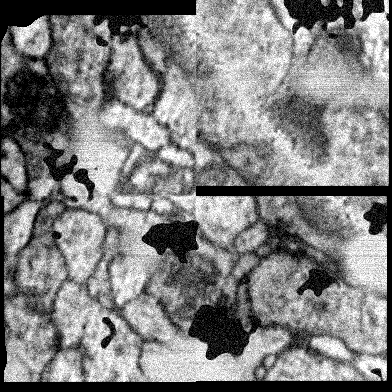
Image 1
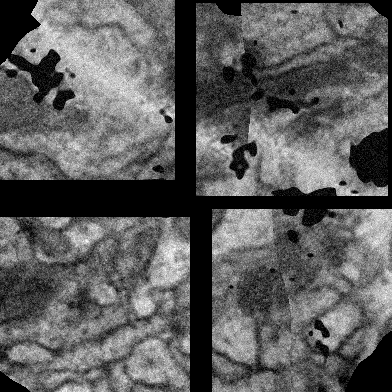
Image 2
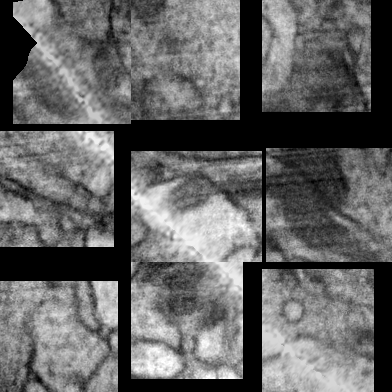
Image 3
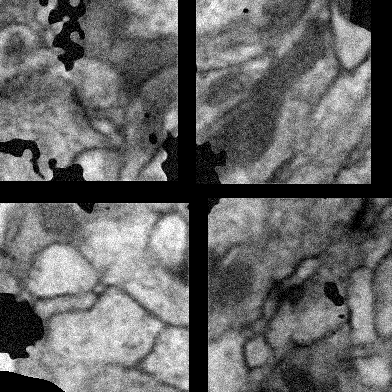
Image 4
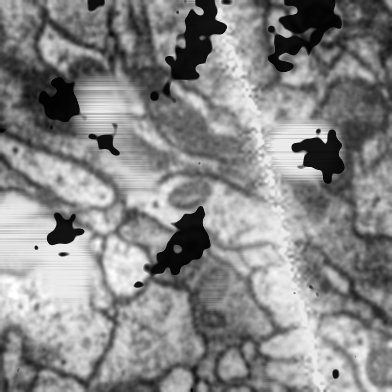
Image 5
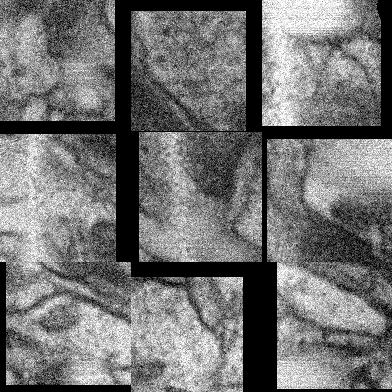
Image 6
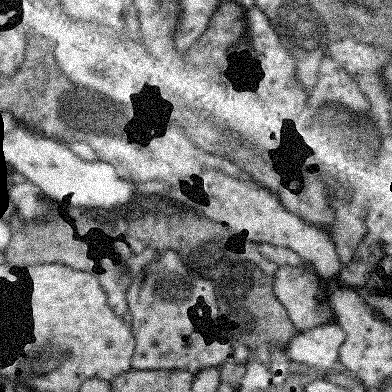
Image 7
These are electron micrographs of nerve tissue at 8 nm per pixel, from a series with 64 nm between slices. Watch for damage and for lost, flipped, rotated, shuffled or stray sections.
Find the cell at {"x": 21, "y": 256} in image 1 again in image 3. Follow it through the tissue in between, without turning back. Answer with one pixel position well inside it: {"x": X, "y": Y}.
{"x": 14, "y": 347}

